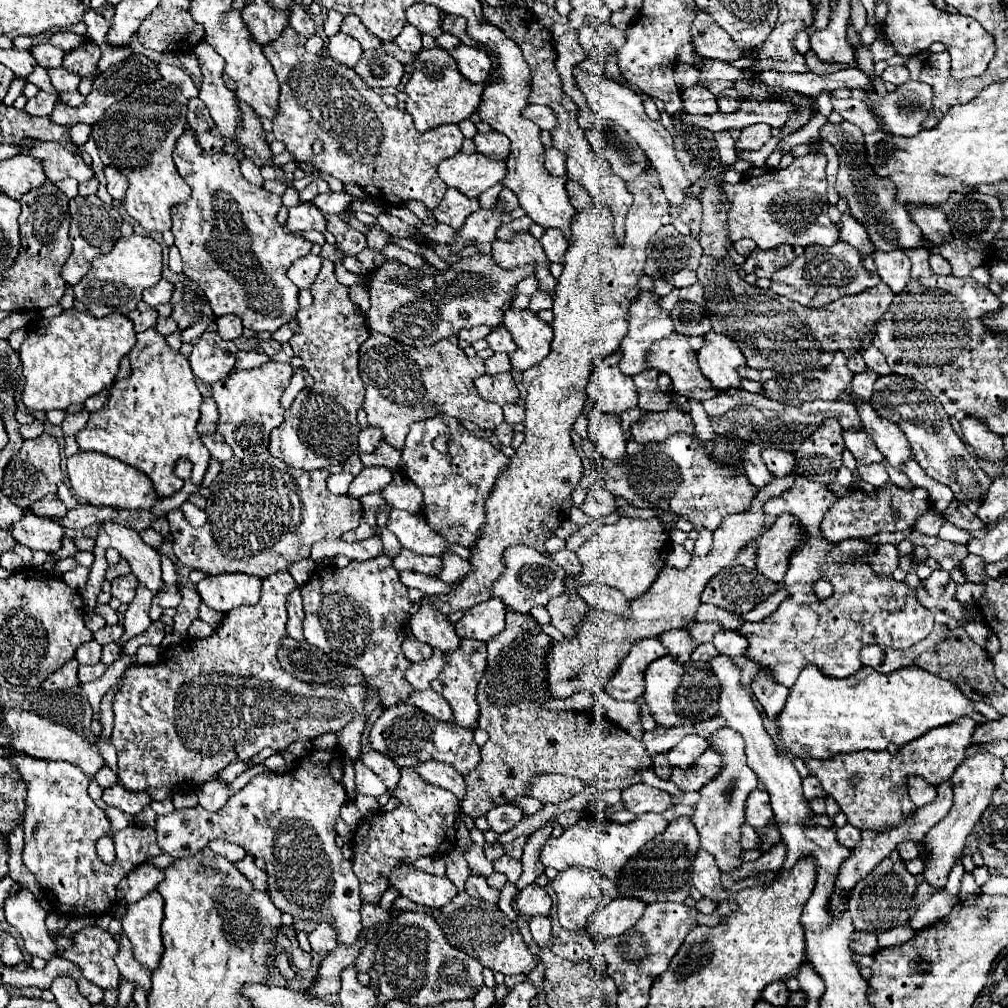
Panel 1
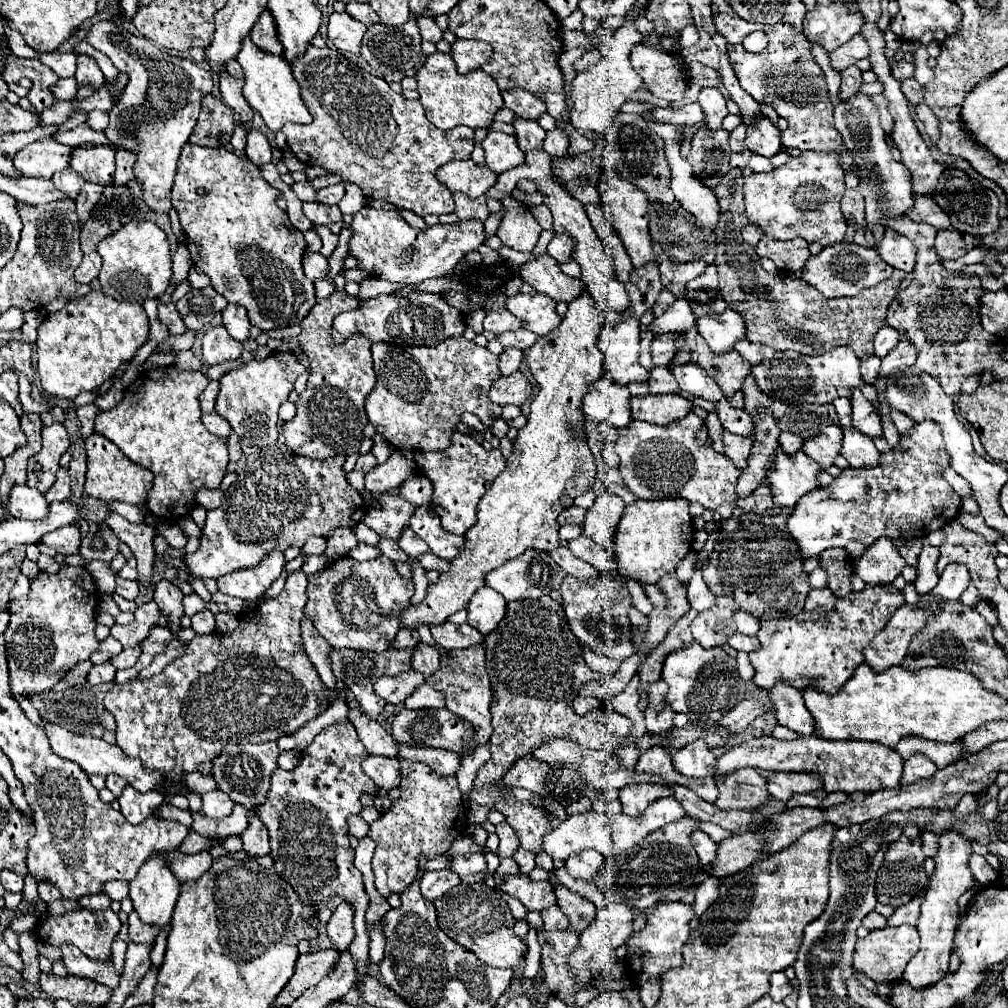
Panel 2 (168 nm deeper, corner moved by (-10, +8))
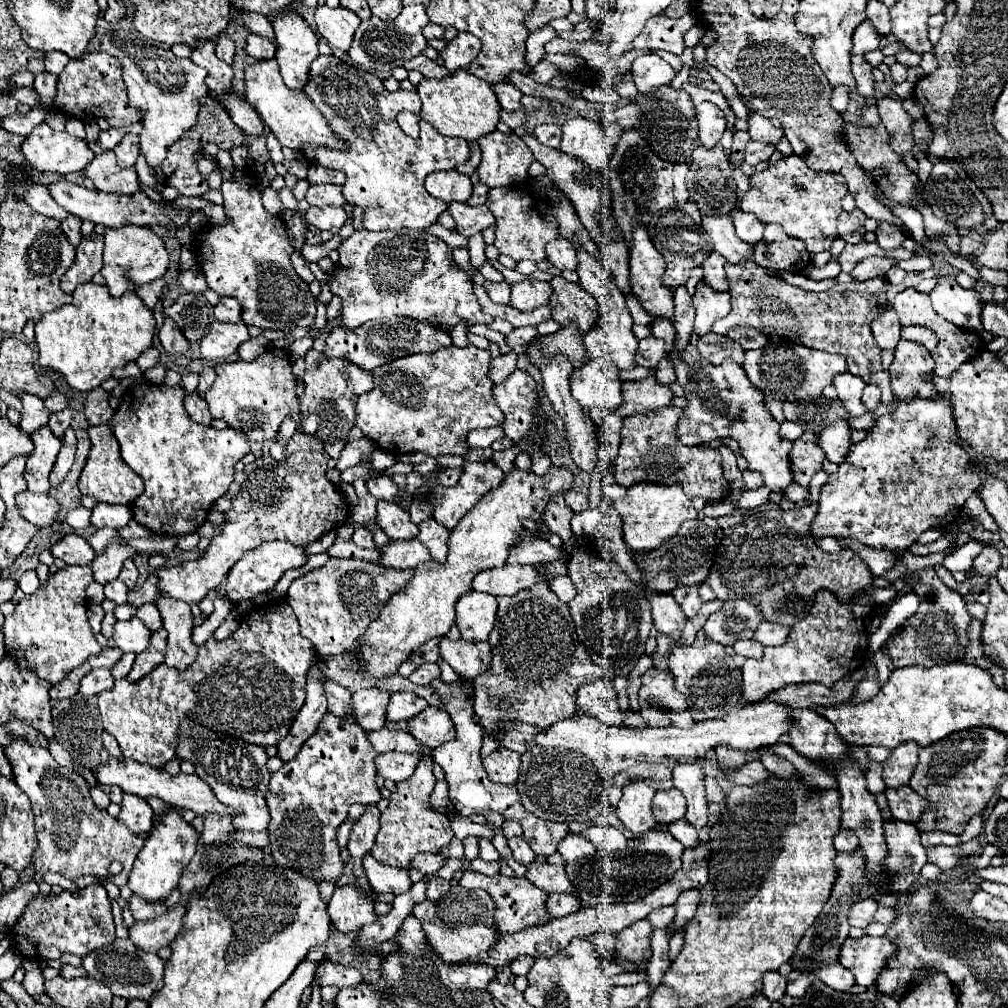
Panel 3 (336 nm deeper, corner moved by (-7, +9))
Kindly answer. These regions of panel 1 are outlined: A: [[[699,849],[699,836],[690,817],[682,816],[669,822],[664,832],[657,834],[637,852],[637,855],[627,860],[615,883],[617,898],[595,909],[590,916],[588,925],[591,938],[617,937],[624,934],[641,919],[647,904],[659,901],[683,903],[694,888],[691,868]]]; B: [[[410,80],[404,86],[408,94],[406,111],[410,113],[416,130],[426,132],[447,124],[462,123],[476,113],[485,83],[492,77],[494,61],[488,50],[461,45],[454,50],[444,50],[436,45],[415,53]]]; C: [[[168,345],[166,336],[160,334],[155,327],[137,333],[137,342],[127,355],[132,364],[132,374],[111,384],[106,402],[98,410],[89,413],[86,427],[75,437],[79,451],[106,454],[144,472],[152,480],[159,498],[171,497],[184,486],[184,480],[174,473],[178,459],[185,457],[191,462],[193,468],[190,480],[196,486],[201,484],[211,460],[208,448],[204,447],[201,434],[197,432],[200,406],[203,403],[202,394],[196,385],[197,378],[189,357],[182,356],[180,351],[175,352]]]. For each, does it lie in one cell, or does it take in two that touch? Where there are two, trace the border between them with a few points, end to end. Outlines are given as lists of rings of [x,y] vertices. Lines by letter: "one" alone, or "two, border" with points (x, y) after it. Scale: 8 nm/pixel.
A: two, border (618, 894), (633, 896), (647, 903)
B: two, border (450, 51), (449, 54), (454, 60), (457, 69), (466, 78), (473, 83), (484, 84)
C: one

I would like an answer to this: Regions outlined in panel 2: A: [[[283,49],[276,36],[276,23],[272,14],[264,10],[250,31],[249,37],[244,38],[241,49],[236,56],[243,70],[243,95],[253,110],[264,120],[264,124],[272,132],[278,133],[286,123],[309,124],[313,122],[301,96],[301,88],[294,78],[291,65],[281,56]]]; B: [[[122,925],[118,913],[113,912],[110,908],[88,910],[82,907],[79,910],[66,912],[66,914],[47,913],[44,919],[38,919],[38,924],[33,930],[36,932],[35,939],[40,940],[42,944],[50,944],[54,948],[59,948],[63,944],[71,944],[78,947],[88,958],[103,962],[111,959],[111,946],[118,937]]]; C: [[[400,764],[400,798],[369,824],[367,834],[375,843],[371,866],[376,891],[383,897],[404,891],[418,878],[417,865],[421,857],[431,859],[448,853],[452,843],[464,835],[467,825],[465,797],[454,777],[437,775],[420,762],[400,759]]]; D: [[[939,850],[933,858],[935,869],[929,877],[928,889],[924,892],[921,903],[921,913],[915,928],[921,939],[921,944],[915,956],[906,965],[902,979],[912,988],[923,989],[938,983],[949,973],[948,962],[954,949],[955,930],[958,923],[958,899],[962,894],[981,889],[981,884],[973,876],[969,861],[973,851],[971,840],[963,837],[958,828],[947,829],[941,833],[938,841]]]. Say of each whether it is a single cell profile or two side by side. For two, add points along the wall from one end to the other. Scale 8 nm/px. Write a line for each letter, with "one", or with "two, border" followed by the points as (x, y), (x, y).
A: two, border (249, 37), (263, 51), (280, 55)
B: one
C: one
D: one

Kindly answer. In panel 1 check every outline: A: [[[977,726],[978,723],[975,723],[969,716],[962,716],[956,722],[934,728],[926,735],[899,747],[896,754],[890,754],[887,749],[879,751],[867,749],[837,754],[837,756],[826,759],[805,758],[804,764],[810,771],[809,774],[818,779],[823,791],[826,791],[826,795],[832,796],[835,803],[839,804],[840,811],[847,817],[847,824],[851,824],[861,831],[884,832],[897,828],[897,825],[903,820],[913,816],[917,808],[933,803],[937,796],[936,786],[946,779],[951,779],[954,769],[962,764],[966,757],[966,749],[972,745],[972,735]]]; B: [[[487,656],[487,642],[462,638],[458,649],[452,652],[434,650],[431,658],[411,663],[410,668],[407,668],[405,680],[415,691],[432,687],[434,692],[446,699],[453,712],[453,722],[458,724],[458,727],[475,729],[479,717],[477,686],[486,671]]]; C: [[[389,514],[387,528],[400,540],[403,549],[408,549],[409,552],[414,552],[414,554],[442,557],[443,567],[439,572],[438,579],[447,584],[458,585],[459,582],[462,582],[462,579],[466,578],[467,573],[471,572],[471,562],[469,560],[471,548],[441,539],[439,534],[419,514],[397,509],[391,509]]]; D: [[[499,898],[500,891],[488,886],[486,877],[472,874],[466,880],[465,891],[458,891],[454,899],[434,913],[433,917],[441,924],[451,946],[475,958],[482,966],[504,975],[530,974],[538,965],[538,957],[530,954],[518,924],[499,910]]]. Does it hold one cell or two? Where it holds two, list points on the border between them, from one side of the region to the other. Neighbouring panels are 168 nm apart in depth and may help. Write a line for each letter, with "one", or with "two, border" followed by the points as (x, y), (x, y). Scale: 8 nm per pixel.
A: two, border (935, 786), (918, 776), (911, 776), (906, 781), (907, 794), (917, 807)
B: two, border (447, 653), (439, 673), (430, 683), (431, 686)
C: two, border (442, 556), (446, 549), (450, 549), (461, 557), (468, 559)
D: two, border (464, 891), (467, 891), (476, 899), (496, 905)

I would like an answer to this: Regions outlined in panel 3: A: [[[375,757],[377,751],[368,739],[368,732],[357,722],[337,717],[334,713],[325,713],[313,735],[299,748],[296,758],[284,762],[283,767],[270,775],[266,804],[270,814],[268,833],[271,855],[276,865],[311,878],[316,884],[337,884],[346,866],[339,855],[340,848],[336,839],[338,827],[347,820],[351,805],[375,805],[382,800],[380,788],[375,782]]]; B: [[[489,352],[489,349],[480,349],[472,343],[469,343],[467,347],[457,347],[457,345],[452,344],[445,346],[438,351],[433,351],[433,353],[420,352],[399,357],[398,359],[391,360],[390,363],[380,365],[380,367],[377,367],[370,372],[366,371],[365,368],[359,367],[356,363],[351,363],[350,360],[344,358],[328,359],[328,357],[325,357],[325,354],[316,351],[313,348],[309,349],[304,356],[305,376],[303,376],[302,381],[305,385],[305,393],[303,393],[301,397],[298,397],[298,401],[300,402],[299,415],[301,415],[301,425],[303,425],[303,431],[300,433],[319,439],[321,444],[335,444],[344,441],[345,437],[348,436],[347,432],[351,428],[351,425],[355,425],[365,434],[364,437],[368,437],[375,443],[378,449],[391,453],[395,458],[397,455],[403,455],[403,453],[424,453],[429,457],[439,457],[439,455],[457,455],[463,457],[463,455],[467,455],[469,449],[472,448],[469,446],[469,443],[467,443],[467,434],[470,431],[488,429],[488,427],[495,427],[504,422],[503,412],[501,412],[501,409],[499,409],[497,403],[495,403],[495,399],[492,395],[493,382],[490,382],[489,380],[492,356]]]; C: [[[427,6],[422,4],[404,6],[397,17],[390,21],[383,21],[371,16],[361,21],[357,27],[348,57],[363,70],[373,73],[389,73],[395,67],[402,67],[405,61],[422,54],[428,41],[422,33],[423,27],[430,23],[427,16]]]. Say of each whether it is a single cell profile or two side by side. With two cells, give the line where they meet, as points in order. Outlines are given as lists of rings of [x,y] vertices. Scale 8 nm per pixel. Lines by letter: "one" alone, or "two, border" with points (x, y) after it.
A: one
B: two, border (372, 372), (374, 386), (356, 400), (356, 414), (353, 424)
C: one

